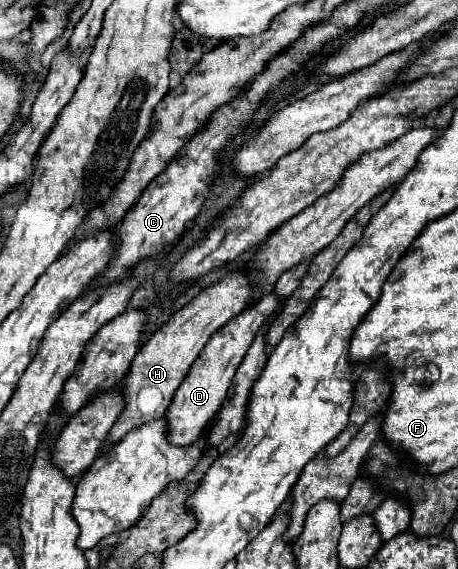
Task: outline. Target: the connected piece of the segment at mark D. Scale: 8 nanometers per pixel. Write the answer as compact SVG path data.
M269 293L263 299L259 299L259 303L255 303L253 307L245 309L243 313L233 317L229 323L225 323L209 339L207 347L203 347L199 357L193 361L187 377L183 379L179 389L175 391L175 397L173 397L173 401L171 401L171 405L169 405L167 413L165 413L167 441L171 445L189 447L189 445L199 441L205 427L213 419L215 411L221 407L223 399L227 397L227 391L229 391L229 387L233 383L233 375L235 375L237 367L241 365L247 349L251 347L257 329L263 325L267 315L271 315L271 311L275 311L275 307L277 307L277 299L275 299L273 293Z

